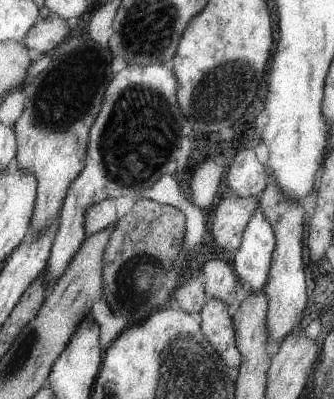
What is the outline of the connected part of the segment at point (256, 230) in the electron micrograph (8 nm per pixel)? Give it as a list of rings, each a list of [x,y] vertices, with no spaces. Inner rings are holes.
[[[261,207],[249,221],[241,246],[234,255],[236,275],[245,281],[247,293],[257,294],[266,285],[275,248],[275,233]]]

